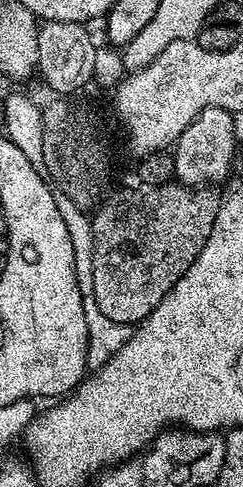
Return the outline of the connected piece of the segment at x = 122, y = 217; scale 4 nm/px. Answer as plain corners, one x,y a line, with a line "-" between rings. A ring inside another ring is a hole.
177,181
155,187
134,185
131,191
116,192
93,212
92,293
104,317
112,317
117,323
137,325
164,301
168,289
172,289
172,285
184,277
188,265
196,261
200,249
204,249
204,241
208,241
208,233
212,233
212,225
216,225
216,213
220,213
223,196
214,191
217,190
210,185
187,185

